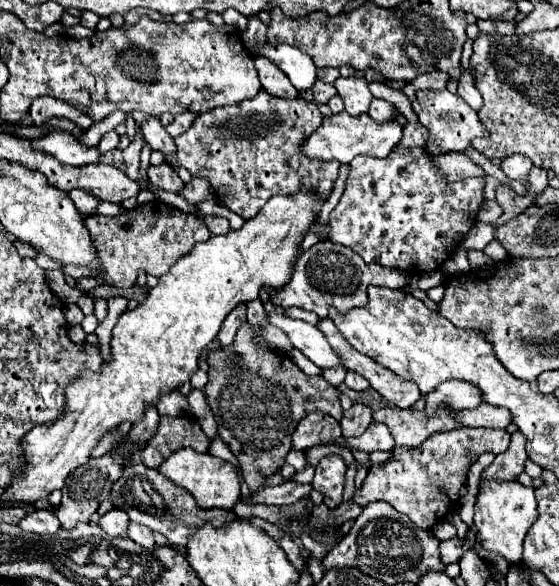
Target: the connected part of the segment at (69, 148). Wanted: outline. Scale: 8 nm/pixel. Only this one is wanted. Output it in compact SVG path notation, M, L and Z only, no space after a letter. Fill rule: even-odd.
M50 132L40 138L30 140L32 150L44 152L54 156L58 162L66 166L84 166L84 164L94 164L100 158L98 148L86 148L82 146L72 134L68 132Z

